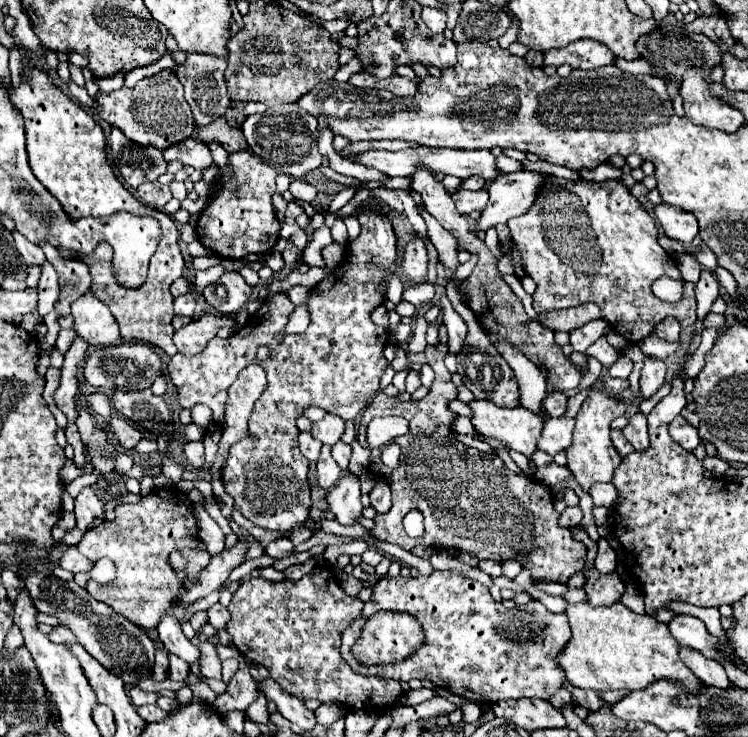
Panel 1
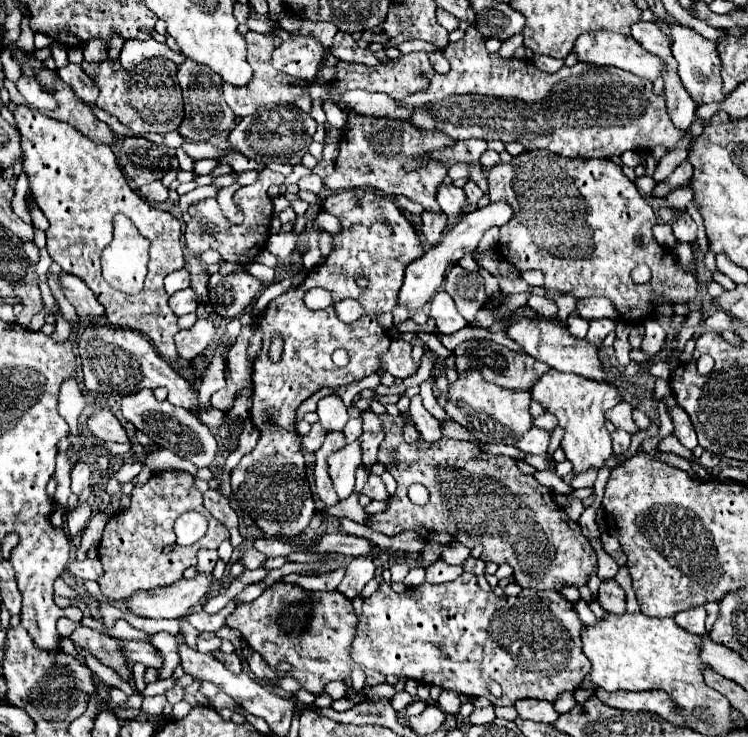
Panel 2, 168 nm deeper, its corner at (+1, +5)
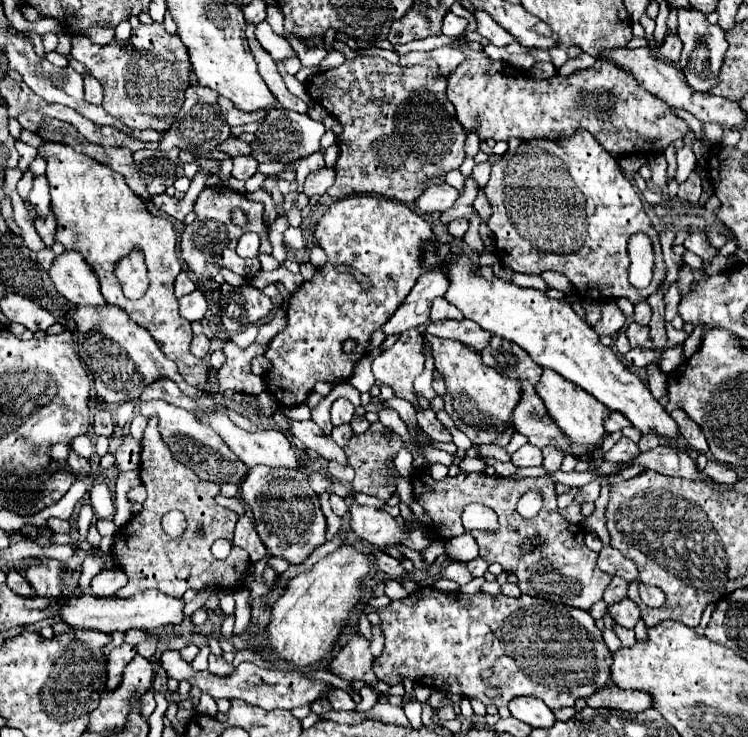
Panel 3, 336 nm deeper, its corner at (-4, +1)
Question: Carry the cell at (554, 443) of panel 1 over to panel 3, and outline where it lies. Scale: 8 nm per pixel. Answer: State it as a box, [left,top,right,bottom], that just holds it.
[511,443,543,467]

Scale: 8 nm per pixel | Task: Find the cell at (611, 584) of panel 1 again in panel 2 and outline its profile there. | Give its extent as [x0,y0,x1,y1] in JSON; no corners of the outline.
[598,579,626,615]

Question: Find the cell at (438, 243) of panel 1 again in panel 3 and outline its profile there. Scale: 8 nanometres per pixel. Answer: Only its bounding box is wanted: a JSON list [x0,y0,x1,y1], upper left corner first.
[307,55,467,203]

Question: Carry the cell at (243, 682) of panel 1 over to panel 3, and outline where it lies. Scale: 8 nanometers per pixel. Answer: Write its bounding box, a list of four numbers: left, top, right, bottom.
[209,655,233,675]

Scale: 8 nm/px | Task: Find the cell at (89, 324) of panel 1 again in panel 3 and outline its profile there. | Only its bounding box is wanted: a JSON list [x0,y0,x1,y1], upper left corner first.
[49,251,105,307]

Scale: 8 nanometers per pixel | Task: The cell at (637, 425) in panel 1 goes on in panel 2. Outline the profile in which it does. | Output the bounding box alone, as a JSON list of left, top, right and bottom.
[606,401,638,433]

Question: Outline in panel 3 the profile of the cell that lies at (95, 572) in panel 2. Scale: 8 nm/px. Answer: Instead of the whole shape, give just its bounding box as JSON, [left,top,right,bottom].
[91,569,127,597]

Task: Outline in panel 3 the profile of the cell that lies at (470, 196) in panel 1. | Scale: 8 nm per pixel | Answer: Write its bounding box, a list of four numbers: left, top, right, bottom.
[415,183,459,213]

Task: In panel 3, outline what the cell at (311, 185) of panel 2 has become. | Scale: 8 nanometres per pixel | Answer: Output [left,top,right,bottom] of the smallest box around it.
[303,167,335,197]

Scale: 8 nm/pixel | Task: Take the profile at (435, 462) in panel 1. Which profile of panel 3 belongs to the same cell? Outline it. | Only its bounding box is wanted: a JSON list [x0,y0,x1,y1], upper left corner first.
[413,471,611,611]

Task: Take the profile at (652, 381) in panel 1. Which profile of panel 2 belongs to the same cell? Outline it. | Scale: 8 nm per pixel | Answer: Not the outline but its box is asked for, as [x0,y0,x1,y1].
[640,321,666,355]

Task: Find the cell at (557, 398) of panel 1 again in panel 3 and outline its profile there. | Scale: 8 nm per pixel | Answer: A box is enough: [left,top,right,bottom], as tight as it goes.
[543,447,563,471]

